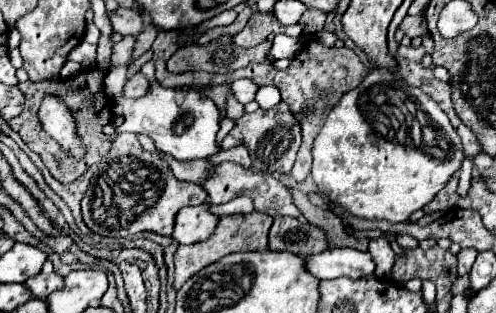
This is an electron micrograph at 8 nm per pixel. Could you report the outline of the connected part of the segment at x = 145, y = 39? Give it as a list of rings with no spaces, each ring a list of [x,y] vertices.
[[[146,23],[146,31],[144,31],[144,33],[140,33],[140,35],[136,37],[136,45],[134,45],[134,53],[132,53],[130,61],[128,61],[128,65],[130,65],[132,61],[136,61],[136,57],[144,55],[144,53],[146,53],[146,51],[148,51],[148,49],[152,47],[154,39],[156,39],[156,27],[154,27],[152,23]]]

